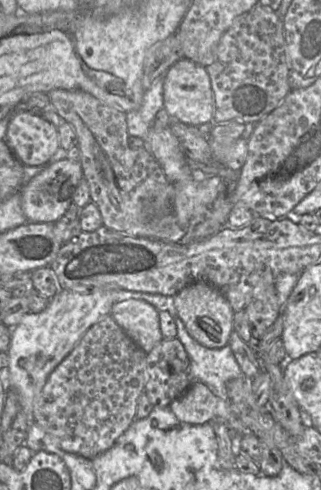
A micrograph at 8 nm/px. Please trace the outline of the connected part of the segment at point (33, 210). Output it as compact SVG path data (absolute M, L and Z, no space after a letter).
M62 159L25 183L20 189L20 194L21 208L27 223L55 223L59 220L73 203L74 191L83 178L80 161Z

